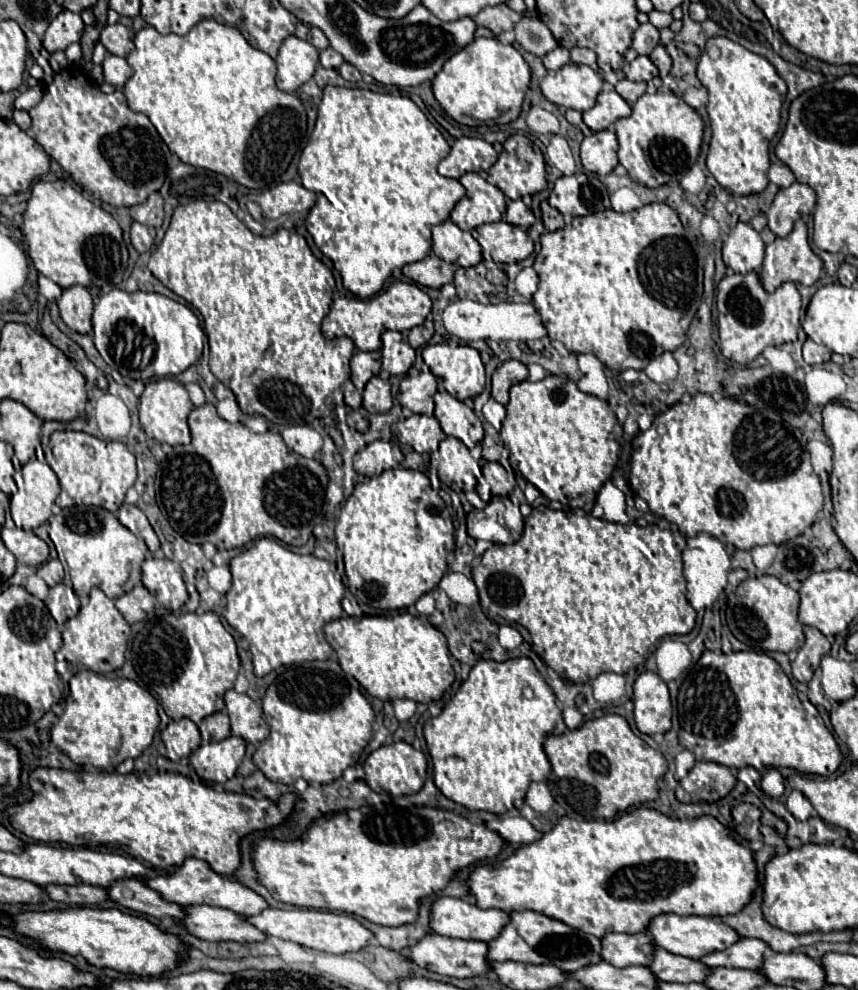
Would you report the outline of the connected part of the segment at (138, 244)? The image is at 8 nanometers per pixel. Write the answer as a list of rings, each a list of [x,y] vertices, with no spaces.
[[[141,223],[131,225],[131,245],[137,249],[137,253],[145,253],[153,245],[153,237],[149,235],[149,229]]]

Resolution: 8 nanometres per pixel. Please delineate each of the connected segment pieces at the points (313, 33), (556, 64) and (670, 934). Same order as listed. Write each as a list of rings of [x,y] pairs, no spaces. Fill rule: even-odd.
[[[309,27],[307,41],[309,41],[313,47],[317,47],[319,51],[323,51],[323,49],[327,49],[327,47],[329,47],[329,41],[327,41],[325,33],[323,33],[319,27]]]
[[[557,47],[553,51],[549,51],[545,57],[543,57],[543,65],[545,69],[561,69],[563,65],[567,65],[571,59],[569,59],[569,51],[565,47]]]
[[[675,913],[655,917],[651,921],[647,933],[653,935],[657,947],[663,947],[663,949],[669,949],[671,953],[693,957],[693,959],[701,959],[707,953],[723,951],[723,949],[727,949],[729,945],[733,945],[741,939],[741,937],[737,937],[737,933],[733,933],[733,929],[729,929],[729,925],[725,925],[717,917],[699,917],[699,915],[681,917],[681,915],[675,915]]]

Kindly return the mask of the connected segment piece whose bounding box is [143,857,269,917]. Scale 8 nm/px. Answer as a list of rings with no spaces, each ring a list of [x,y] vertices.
[[[185,859],[185,863],[181,867],[177,867],[175,873],[167,875],[167,877],[155,877],[155,879],[143,879],[149,887],[157,889],[167,901],[179,903],[179,905],[215,905],[215,907],[223,907],[223,909],[231,909],[235,913],[241,915],[259,915],[263,909],[269,907],[269,903],[255,893],[253,889],[245,887],[243,883],[229,879],[225,875],[219,875],[217,871],[213,871],[205,861],[201,859]]]

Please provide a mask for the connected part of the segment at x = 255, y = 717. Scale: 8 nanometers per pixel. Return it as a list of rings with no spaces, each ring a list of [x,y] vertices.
[[[229,689],[225,693],[225,709],[231,717],[233,735],[249,743],[259,743],[269,737],[269,725],[261,715],[261,707],[249,695]]]

